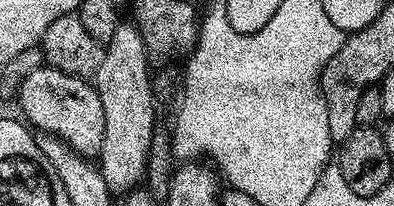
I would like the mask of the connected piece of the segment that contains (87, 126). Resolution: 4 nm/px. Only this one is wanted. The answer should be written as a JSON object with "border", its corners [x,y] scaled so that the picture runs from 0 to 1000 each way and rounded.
{"border":[[[109,316],[76,354],[51,413],[41,500],[56,515],[53,573],[79,621],[160,675],[206,752],[239,762],[256,738],[264,684],[264,510],[254,510],[254,471],[236,398]]]}

